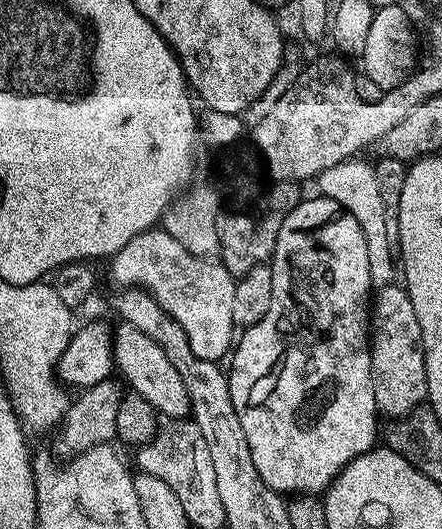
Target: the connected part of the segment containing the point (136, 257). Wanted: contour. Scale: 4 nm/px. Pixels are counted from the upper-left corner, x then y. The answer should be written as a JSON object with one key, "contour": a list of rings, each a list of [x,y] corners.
{"contour":[[[154,226],[148,232],[139,234],[123,246],[111,258],[113,264],[113,280],[121,290],[144,290],[153,296],[179,326],[183,326],[183,334],[187,334],[187,342],[191,342],[191,350],[204,360],[224,361],[230,355],[231,349],[235,344],[235,321],[231,310],[235,307],[235,290],[237,280],[225,269],[225,265],[214,262],[209,258],[198,258],[192,256],[171,234],[165,232],[164,227]]]}

